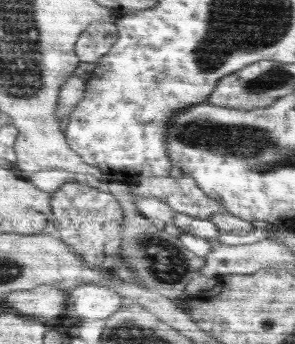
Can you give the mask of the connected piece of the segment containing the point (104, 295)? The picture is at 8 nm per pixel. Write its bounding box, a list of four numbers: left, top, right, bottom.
[67,283,121,319]

